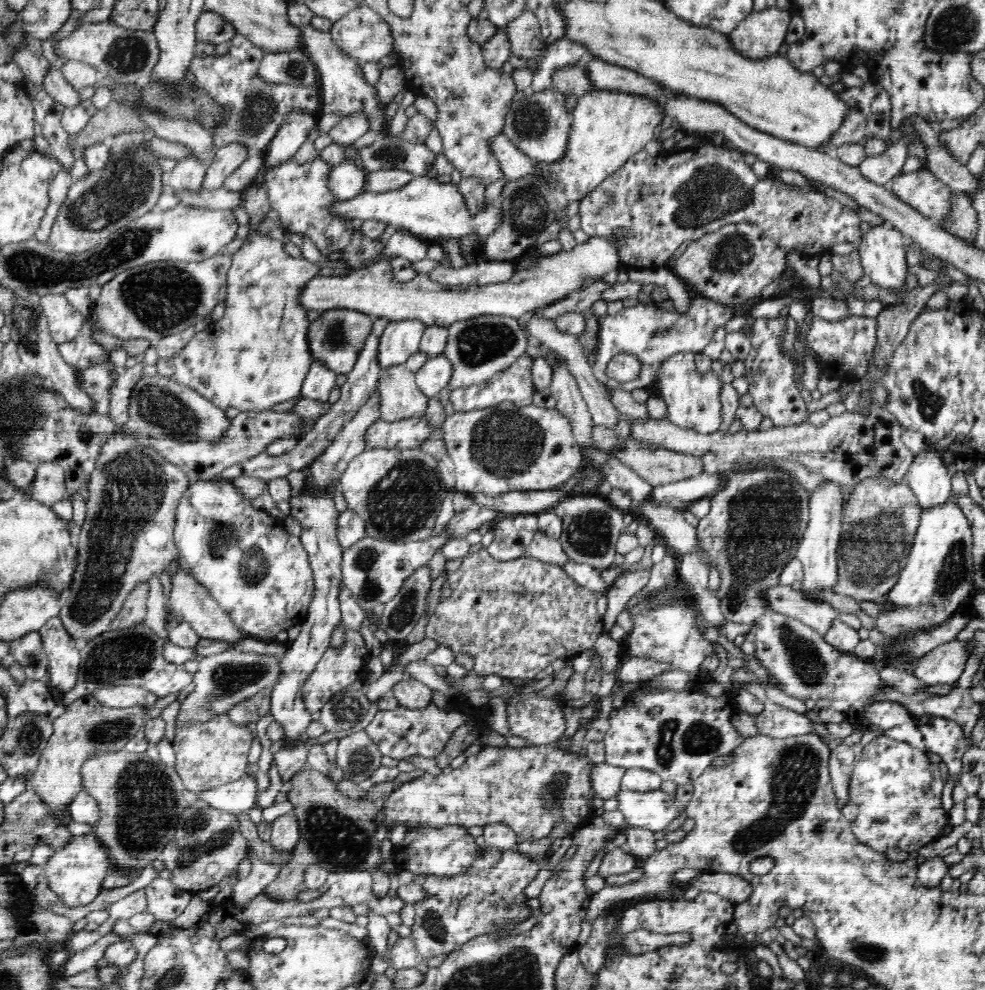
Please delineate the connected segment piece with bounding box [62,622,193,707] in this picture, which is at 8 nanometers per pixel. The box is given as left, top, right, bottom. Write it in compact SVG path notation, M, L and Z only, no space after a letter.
M144 622L133 628L102 632L100 636L80 644L78 681L76 687L70 693L64 693L64 696L62 696L62 706L70 706L74 700L78 700L82 696L93 695L96 690L112 685L135 685L152 692L158 699L169 694L175 694L188 687L193 682L193 674L186 672L183 665L170 663L164 658L163 646L166 643L168 642L156 635Z

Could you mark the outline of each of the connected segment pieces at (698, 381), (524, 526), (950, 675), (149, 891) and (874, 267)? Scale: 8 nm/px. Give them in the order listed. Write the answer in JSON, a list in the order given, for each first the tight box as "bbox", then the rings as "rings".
[{"bbox":[653,352,722,434],"rings":[[[693,352],[673,354],[662,362],[653,384],[659,388],[659,397],[667,404],[666,418],[676,426],[686,430],[693,430],[700,434],[712,434],[720,428],[722,422],[722,405],[720,404],[720,390],[722,379],[709,369],[700,373],[694,365]]]},{"bbox":[486,514,539,561],"rings":[[[533,514],[504,517],[493,528],[494,539],[486,550],[498,561],[510,561],[530,556],[529,547],[539,531]]]},{"bbox":[914,640,969,687],"rings":[[[952,640],[929,650],[917,660],[914,677],[928,687],[956,683],[962,676],[969,652],[965,642]]]},{"bbox":[144,858,194,921],"rings":[[[160,858],[154,860],[151,865],[156,870],[156,877],[144,888],[147,898],[146,910],[154,914],[155,920],[173,921],[178,914],[184,912],[186,906],[192,905],[194,893],[178,890],[170,879],[159,876],[160,871],[165,868],[164,861]]]},{"bbox":[857,224,910,292],"rings":[[[889,224],[871,226],[867,233],[861,234],[857,249],[863,267],[862,274],[868,274],[871,282],[890,292],[896,292],[898,288],[902,288],[906,282],[906,276],[910,273],[909,267],[906,265],[906,250],[904,250],[902,238],[904,235]]]}]

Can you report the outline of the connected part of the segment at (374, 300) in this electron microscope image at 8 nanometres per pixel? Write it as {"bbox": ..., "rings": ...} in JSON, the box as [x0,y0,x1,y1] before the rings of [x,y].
{"bbox":[300,236,623,327],"rings":[[[589,236],[587,243],[578,243],[571,252],[560,251],[558,254],[540,257],[536,264],[528,270],[520,270],[514,273],[508,280],[501,283],[492,283],[485,285],[470,286],[442,286],[439,282],[431,280],[426,275],[416,275],[408,282],[400,282],[394,278],[392,273],[392,258],[380,259],[370,266],[354,271],[348,275],[316,276],[306,282],[306,286],[300,290],[300,305],[306,310],[332,310],[348,309],[357,310],[362,314],[368,314],[375,319],[383,318],[389,322],[398,320],[419,320],[426,326],[444,326],[447,327],[453,322],[458,322],[467,318],[476,318],[476,316],[500,315],[518,319],[525,316],[534,309],[540,309],[552,301],[565,297],[569,292],[580,291],[592,284],[602,280],[603,276],[611,270],[618,269],[620,266],[617,252],[623,236]]]}

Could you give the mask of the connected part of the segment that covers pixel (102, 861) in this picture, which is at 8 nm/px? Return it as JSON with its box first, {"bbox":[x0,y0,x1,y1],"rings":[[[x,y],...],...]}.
{"bbox":[42,833,114,908],"rings":[[[94,833],[72,836],[72,840],[43,865],[42,874],[46,877],[48,886],[55,892],[62,904],[68,908],[86,906],[98,896],[104,878],[114,868],[112,860],[108,858],[107,848],[97,839]]]}

